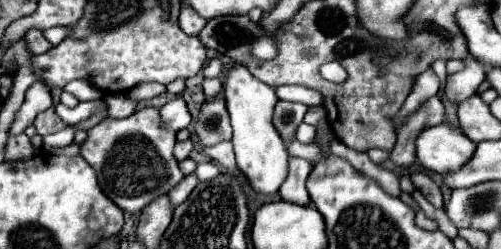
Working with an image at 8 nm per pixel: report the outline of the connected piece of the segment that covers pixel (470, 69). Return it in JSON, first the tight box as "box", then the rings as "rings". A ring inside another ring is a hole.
{"box":[445,58,485,106],"rings":[[[465,58],[465,70],[457,72],[457,74],[449,74],[447,82],[445,82],[445,98],[459,106],[463,100],[467,100],[469,96],[473,96],[479,88],[479,84],[485,78],[485,66],[481,62],[477,62],[475,58]]]}

